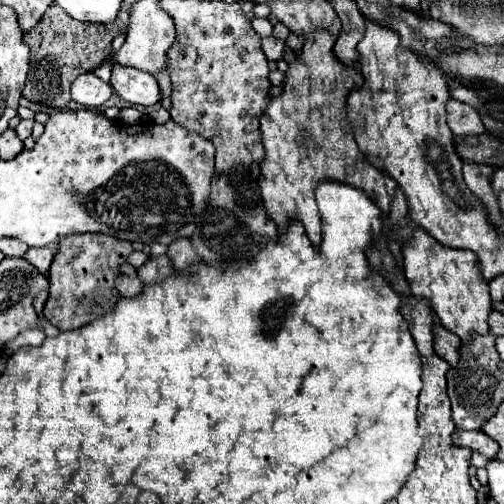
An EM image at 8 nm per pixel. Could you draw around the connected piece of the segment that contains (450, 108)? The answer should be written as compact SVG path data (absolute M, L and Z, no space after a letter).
M450 98L450 102L446 104L446 112L448 112L448 126L454 134L454 140L484 132L484 124L482 124L478 112L470 104Z

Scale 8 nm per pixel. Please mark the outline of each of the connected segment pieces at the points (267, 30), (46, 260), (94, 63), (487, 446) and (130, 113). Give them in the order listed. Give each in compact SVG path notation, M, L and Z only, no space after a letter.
M254 18L254 20L252 20L252 26L254 26L254 30L256 30L262 38L272 36L272 24L268 22L268 18Z
M30 248L24 258L40 272L40 274L48 274L48 268L52 264L54 252L50 248Z
M52 4L44 16L40 18L34 30L24 34L24 42L30 46L30 72L26 78L26 86L22 96L30 102L64 108L70 102L70 84L86 72L96 70L104 64L110 54L112 40L125 32L129 25L129 12L121 9L115 21L111 24L84 24L70 14L66 14L58 4Z
M454 430L452 442L456 446L470 448L472 452L480 452L488 460L494 460L496 454L498 454L498 444L492 438L488 438L484 432L480 432L480 430L478 432L476 430Z
M124 108L124 110L120 110L120 116L118 116L124 124L138 124L140 120L142 120L142 112L140 110L136 110L136 108Z

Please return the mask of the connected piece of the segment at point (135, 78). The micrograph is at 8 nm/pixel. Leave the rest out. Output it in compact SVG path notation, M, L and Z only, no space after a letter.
M114 64L110 84L116 90L116 94L130 104L154 106L160 102L160 86L156 78L142 70Z

